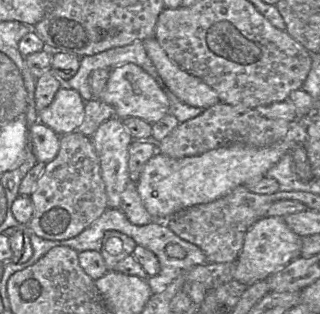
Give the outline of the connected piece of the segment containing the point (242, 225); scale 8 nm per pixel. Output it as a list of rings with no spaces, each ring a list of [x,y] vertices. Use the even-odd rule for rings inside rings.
[[[245,185],[234,188],[229,194],[206,204],[180,210],[165,222],[181,239],[198,246],[207,258],[207,263],[234,262],[240,254],[246,233],[276,201],[285,200],[284,192],[256,194]]]

